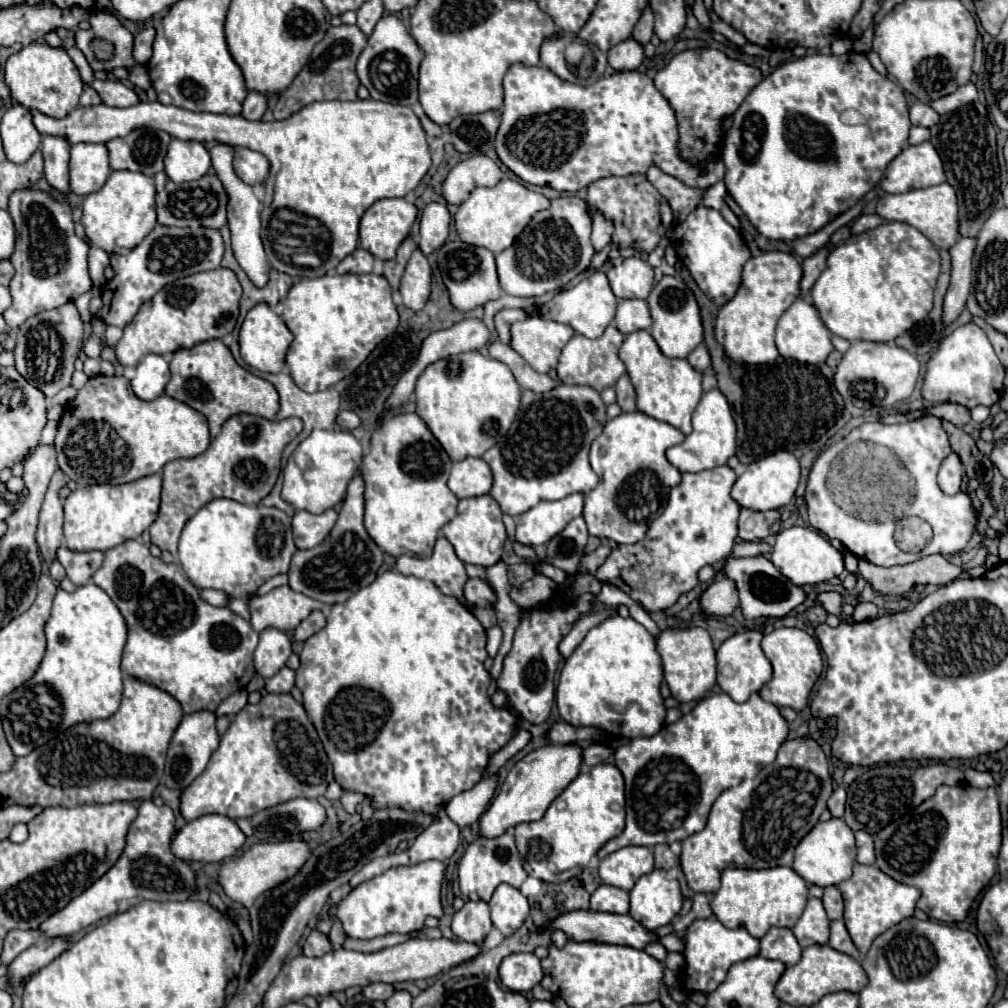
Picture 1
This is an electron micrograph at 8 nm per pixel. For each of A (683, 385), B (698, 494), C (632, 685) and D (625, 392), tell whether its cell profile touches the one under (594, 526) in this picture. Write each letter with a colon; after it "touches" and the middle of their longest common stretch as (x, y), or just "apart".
A: touches (661, 421)
B: touches (656, 517)
C: apart
D: touches (629, 412)

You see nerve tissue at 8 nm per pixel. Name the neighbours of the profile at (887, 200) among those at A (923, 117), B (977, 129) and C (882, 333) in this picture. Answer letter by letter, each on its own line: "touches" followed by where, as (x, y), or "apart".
A: apart
B: touches (957, 206)
C: touches (916, 228)

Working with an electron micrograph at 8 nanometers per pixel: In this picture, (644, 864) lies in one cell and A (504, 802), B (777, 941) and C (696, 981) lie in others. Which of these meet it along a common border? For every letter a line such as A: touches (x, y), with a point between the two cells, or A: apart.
A: apart
B: apart
C: apart

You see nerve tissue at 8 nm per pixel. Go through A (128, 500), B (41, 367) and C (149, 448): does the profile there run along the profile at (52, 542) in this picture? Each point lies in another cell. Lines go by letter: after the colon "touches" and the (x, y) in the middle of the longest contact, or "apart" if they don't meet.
A: touches (62, 523)
B: apart
C: touches (63, 473)

